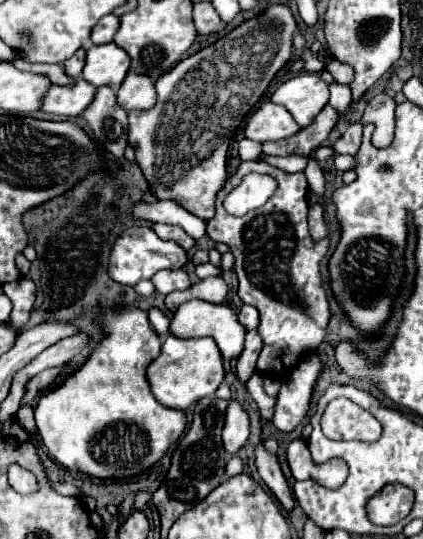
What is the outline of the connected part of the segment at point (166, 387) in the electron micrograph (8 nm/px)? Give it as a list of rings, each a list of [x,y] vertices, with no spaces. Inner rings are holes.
[[[169,335],[161,347],[161,355],[147,369],[147,379],[155,399],[165,407],[173,407],[179,411],[185,411],[189,405],[197,403],[207,395],[215,395],[223,377],[225,377],[223,359],[219,347],[215,345],[215,341],[211,341],[211,337],[187,341]]]

